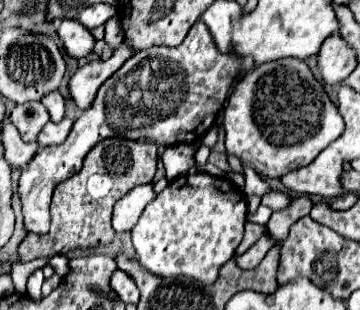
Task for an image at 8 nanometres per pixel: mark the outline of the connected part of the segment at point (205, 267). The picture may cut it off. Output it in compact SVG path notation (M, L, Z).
M183 174L149 204L131 230L137 260L157 276L189 276L203 284L217 280L217 270L233 258L247 222L245 194L229 180L211 174Z

